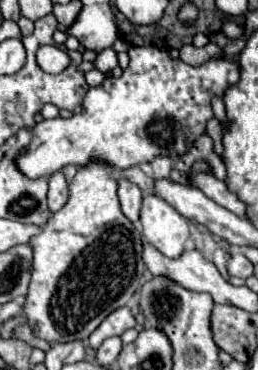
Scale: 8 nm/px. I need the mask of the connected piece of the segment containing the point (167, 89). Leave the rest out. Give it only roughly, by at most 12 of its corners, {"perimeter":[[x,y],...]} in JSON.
{"perimeter":[[131,47],[83,111],[41,121],[17,157],[35,179],[93,159],[181,157],[239,81]]}

